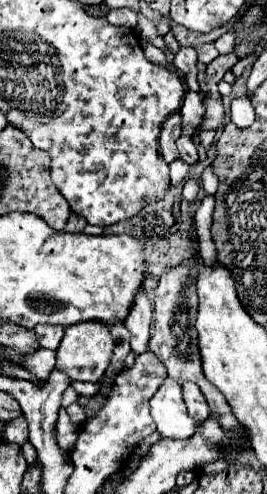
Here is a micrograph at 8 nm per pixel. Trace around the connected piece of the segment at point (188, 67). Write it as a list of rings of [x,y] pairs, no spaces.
[[[182,47],[176,57],[174,57],[174,67],[184,75],[184,81],[186,85],[192,89],[192,91],[198,91],[200,93],[200,87],[198,87],[198,81],[196,81],[196,51],[192,47]]]

